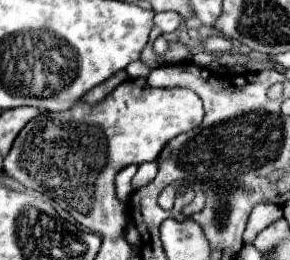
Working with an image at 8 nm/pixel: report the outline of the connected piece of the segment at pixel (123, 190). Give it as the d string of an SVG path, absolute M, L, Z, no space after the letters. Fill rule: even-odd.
M130 164L130 166L126 166L124 170L118 172L118 176L116 176L116 192L118 192L118 200L122 200L122 202L128 200L130 180L132 180L132 176L136 174L136 170L138 170L138 164Z

